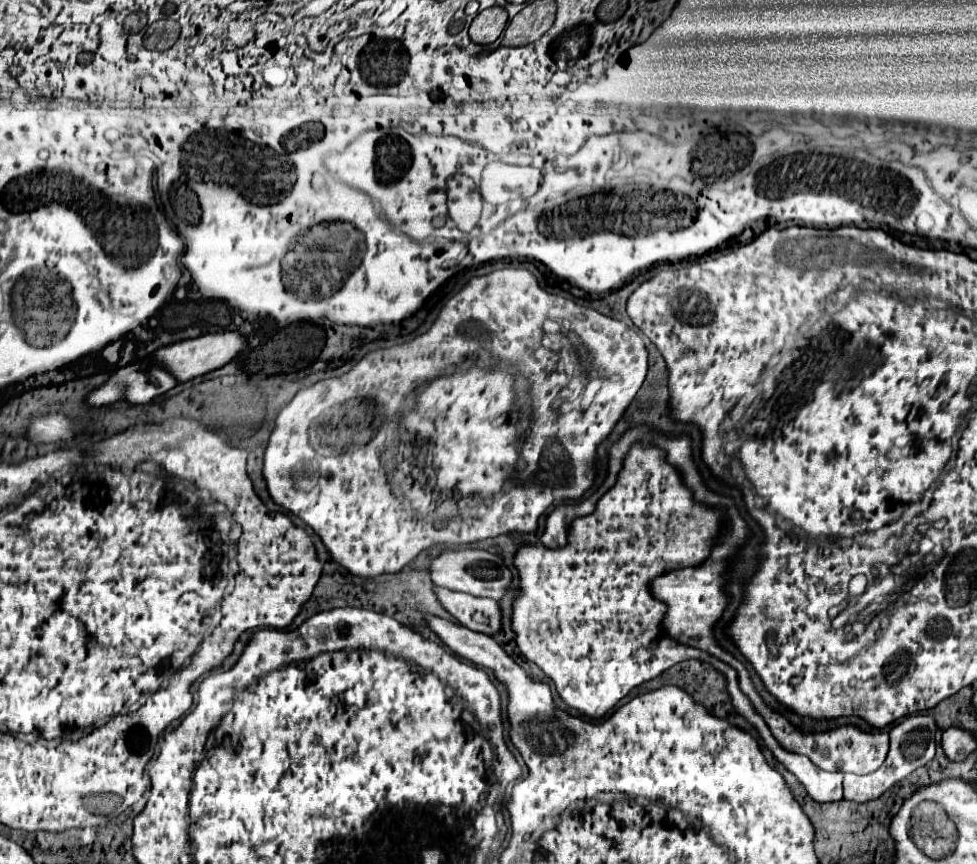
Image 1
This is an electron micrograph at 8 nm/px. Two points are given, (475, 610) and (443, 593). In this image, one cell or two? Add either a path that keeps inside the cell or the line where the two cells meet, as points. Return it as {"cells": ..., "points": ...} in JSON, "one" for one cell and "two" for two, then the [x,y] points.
{"cells":"one","points":[[459,600]]}

